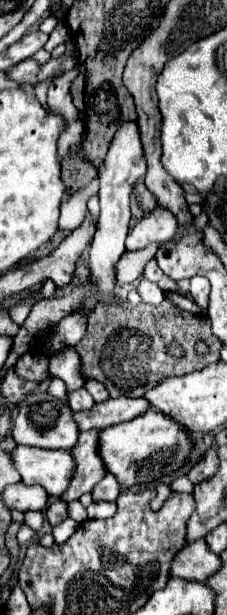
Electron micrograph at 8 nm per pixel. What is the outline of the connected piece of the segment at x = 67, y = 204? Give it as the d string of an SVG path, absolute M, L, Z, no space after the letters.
M97 178L93 182L89 182L85 188L71 194L71 198L61 204L59 228L73 232L77 226L81 226L81 222L87 214L87 200L89 200L91 194L97 194Z

